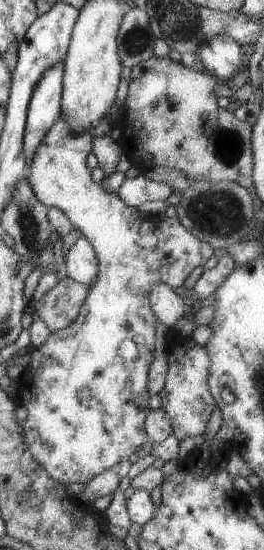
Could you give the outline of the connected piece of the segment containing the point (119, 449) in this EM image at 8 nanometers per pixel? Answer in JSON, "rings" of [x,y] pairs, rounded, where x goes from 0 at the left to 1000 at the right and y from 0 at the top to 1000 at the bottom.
{"rings":[[[227,209],[223,218],[197,225],[178,244],[163,247],[159,258],[152,258],[144,273],[129,280],[129,289],[110,295],[114,309],[102,333],[114,336],[129,356],[167,375],[212,376],[231,382],[258,395],[269,409],[284,411],[348,445],[367,473],[367,504],[345,516],[330,544],[318,545],[288,578],[254,595],[193,604],[167,625],[136,631],[121,640],[114,660],[91,667],[91,678],[76,682],[61,695],[61,724],[68,733],[91,736],[102,745],[98,760],[80,767],[91,776],[91,793],[102,793],[102,813],[117,815],[121,829],[178,858],[178,864],[205,873],[223,873],[235,880],[280,876],[326,880],[386,856],[424,853],[451,838],[477,836],[553,800],[557,785],[530,785],[530,778],[549,769],[545,760],[557,760],[564,753],[561,735],[553,735],[553,727],[561,727],[561,676],[580,658],[576,651],[587,651],[587,644],[576,644],[583,640],[576,629],[583,629],[583,589],[591,585],[583,585],[583,569],[572,565],[572,553],[561,545],[576,520],[591,515],[621,515],[648,524],[686,520],[731,487],[769,482],[807,464],[807,455],[777,440],[739,435],[727,424],[682,407],[682,398],[670,393],[648,398],[617,395],[591,409],[580,400],[561,400],[561,393],[545,393],[545,385],[489,376],[451,356],[386,345],[371,333],[356,335],[341,327],[341,309],[318,298],[318,287],[341,280],[341,247],[295,244],[295,251],[288,251],[288,244],[265,240],[265,235],[273,233],[265,233],[254,215]]]}

